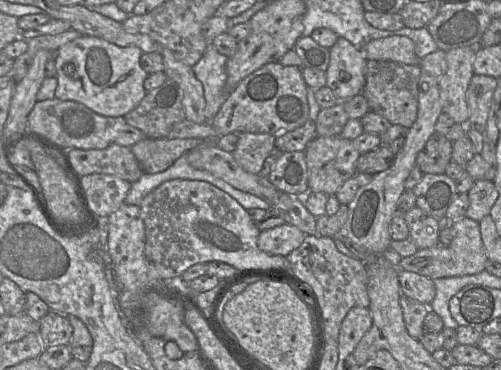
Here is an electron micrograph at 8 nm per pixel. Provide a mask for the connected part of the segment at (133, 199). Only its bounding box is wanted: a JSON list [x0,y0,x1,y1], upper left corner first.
[124,154,190,206]

